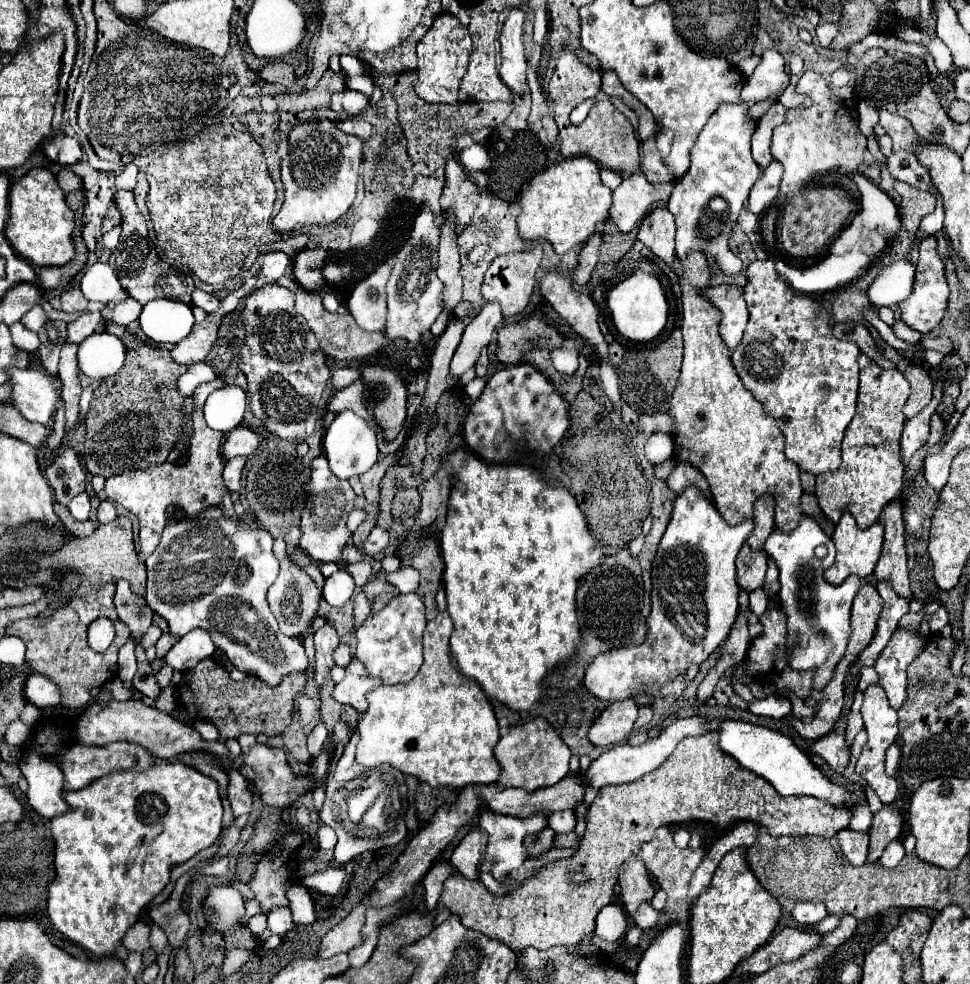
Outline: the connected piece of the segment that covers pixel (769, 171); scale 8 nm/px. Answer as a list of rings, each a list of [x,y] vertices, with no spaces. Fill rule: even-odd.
[[[771,162],[769,168],[765,168],[765,172],[759,176],[759,180],[753,184],[751,194],[749,194],[749,210],[757,216],[761,216],[777,198],[777,190],[783,178],[783,168],[779,162]]]

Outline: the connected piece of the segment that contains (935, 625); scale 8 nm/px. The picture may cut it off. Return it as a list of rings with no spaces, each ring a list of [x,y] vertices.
[[[940,606],[928,622],[932,634],[941,633],[942,629],[948,624],[948,613],[945,607]]]

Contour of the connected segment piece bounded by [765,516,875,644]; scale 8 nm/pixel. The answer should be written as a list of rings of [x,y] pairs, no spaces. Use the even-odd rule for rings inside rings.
[[[803,516],[799,526],[791,532],[773,530],[765,542],[765,552],[773,558],[773,562],[779,568],[779,582],[781,582],[779,600],[781,600],[781,608],[783,608],[787,620],[791,618],[789,614],[797,614],[795,622],[801,622],[803,626],[807,626],[807,630],[821,632],[827,638],[843,640],[843,644],[847,644],[849,634],[851,634],[849,612],[851,612],[853,596],[863,585],[875,584],[875,576],[867,578],[852,576],[847,578],[842,585],[829,584],[823,578],[823,572],[835,562],[835,544],[819,528],[819,524],[809,516]],[[819,546],[827,548],[827,554],[823,558],[817,558],[817,554],[815,554],[815,550]]]

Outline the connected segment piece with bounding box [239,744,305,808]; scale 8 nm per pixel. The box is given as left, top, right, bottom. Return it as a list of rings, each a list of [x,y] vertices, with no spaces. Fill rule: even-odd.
[[[253,744],[247,752],[241,752],[239,758],[243,766],[253,770],[255,792],[265,804],[285,808],[305,792],[305,786],[295,786],[295,774],[291,772],[283,750]]]

